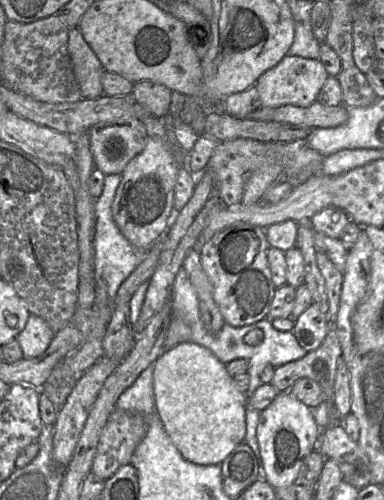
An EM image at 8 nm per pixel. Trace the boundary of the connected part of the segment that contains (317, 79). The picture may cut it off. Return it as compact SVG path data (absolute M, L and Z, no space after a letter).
M287 54L276 66L264 72L255 83L261 107L294 105L308 107L317 100L329 75L320 59L308 59Z

